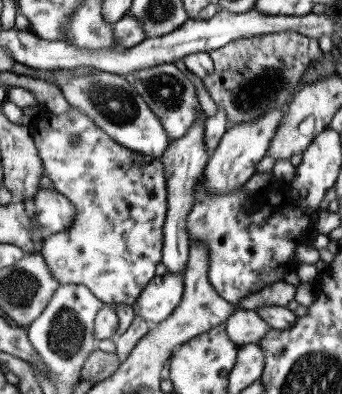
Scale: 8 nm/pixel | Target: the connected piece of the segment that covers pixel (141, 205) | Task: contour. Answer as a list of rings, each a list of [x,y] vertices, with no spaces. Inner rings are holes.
[[[40,106],[33,122],[28,125],[44,174],[73,208],[71,225],[54,235],[47,234],[38,252],[48,272],[59,284],[84,285],[104,304],[132,306],[144,286],[156,275],[154,268],[161,263],[162,233],[167,211],[164,166],[155,153],[143,154],[126,149],[114,142],[100,126],[84,112],[69,106],[64,114],[54,114]],[[76,139],[78,144],[72,144]]]

